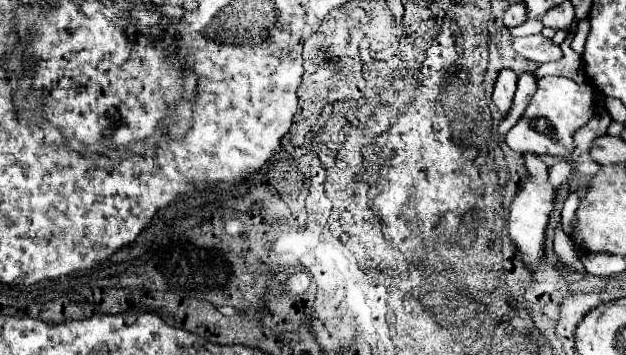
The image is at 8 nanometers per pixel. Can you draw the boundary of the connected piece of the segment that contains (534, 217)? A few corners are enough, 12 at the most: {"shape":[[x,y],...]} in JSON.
{"shape":[[526,154],[528,178],[508,216],[508,236],[534,272],[554,210],[548,164]]}

